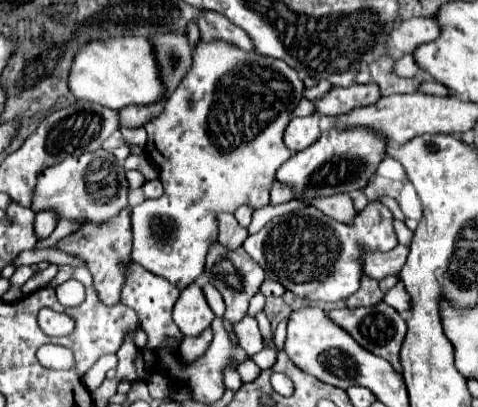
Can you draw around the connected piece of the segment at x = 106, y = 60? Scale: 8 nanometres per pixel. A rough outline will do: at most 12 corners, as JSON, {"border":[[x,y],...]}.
{"border":[[148,37],[86,45],[68,83],[108,109],[154,105],[164,81]]}

